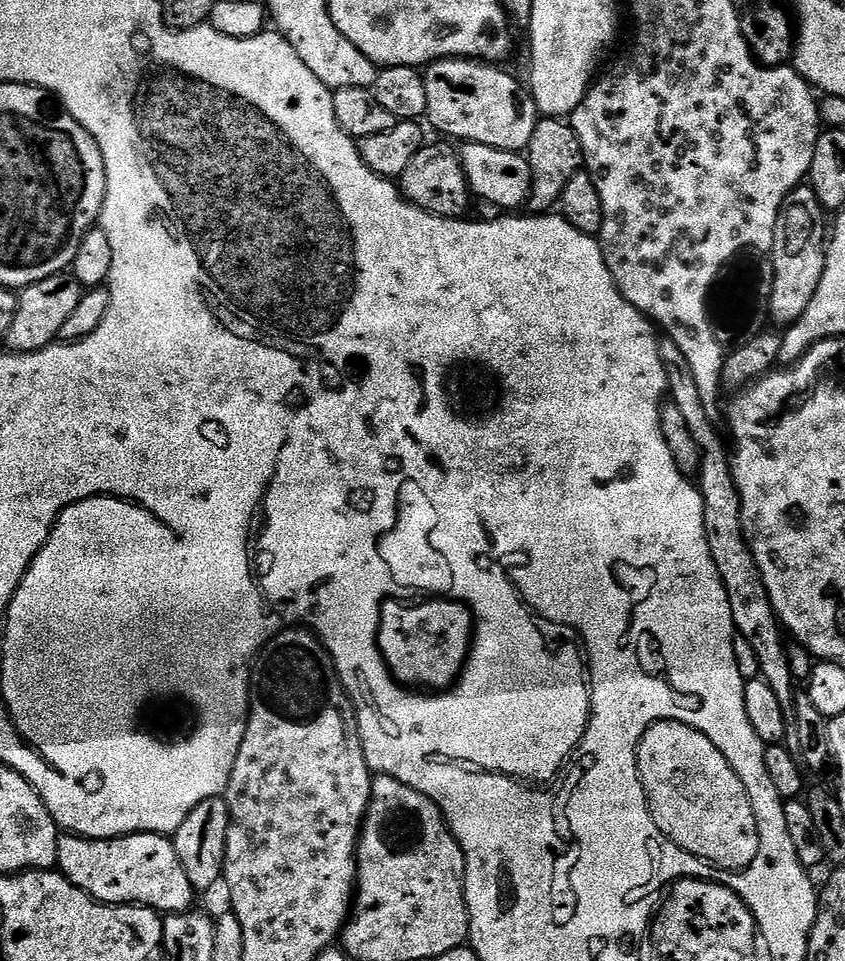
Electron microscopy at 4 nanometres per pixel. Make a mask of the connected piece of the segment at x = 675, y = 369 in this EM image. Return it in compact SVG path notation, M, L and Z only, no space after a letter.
M667 338L660 340L660 357L668 379L667 395L671 403L678 406L684 421L690 426L690 434L694 434L694 442L698 442L700 451L700 471L698 487L704 499L704 525L706 526L706 542L710 545L710 558L714 558L714 566L718 566L718 574L722 574L722 582L726 586L726 598L730 602L730 614L734 618L736 636L750 642L754 654L758 654L760 676L778 694L778 702L782 702L785 710L793 707L798 695L797 677L792 675L792 667L786 651L786 633L776 616L774 606L770 602L770 594L762 582L762 574L758 570L758 562L754 562L754 554L744 536L742 526L742 502L732 477L730 448L724 445L720 432L708 421L709 405L702 402L698 394L698 385L694 383L694 374L690 371L690 362L686 362L682 350L674 346Z

